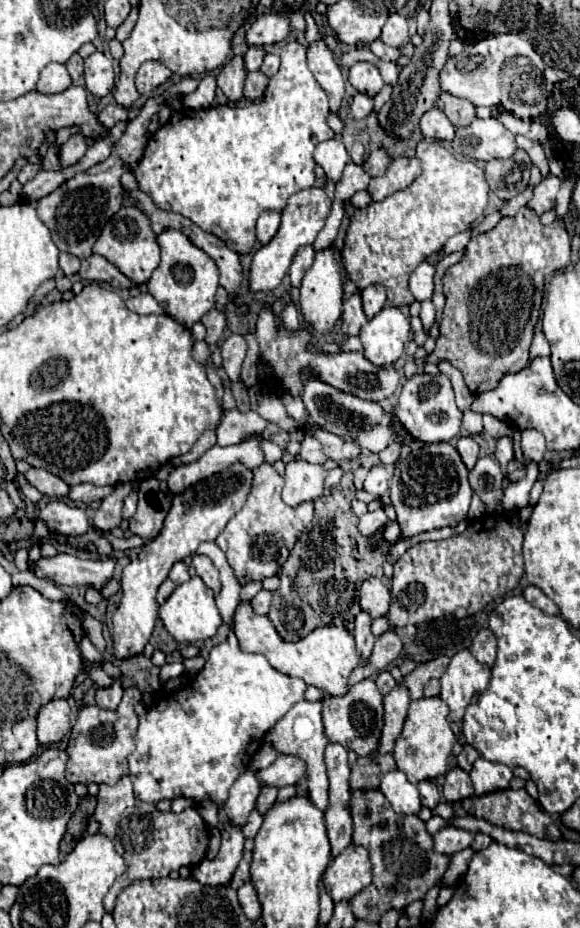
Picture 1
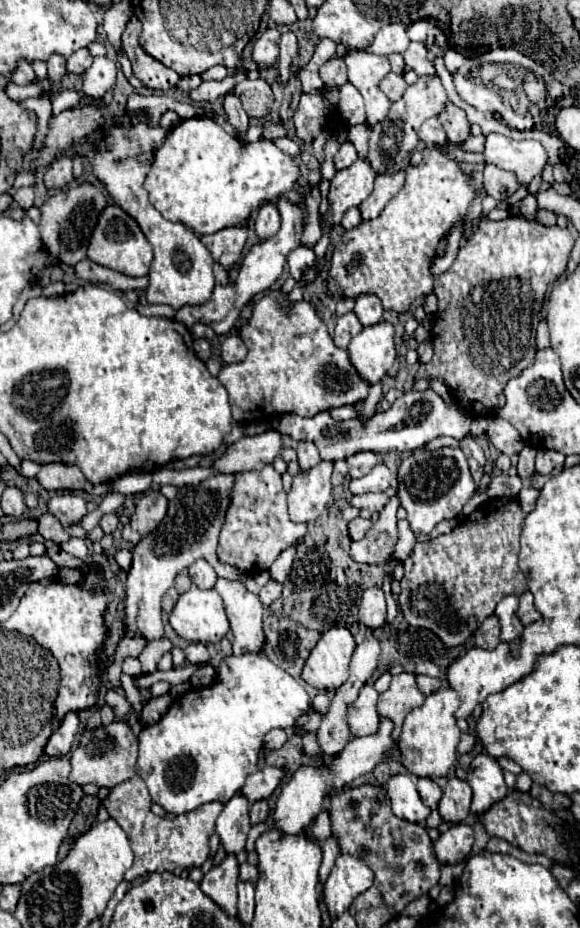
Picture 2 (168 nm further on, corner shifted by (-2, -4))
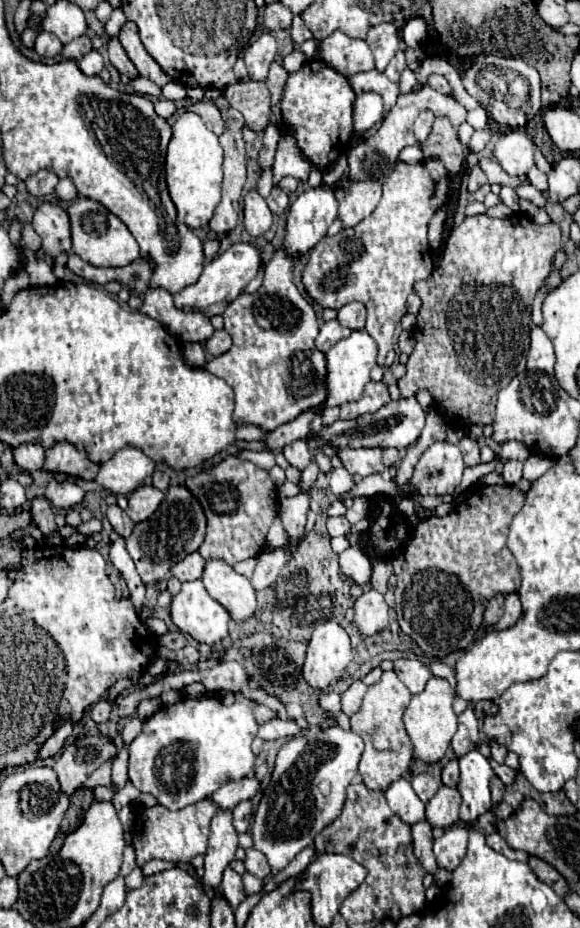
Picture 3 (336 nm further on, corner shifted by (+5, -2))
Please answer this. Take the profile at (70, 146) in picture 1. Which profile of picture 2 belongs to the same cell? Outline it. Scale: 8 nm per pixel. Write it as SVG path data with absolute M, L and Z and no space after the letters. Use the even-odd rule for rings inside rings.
M58 156L44 176L44 184L48 188L64 188L72 180L72 156Z

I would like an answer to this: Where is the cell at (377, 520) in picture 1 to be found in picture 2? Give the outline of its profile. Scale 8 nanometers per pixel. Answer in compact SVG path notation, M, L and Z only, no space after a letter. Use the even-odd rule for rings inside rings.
M354 518L348 522L348 530L350 530L350 538L352 540L360 540L364 538L364 534L372 528L372 520L364 520L364 518Z

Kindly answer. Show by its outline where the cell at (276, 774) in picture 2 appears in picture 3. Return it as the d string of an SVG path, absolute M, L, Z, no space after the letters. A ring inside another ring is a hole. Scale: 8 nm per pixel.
M243 778L239 782L227 782L215 794L209 796L209 800L221 808L221 810L233 810L239 802L253 798L259 792L259 782L255 778Z

